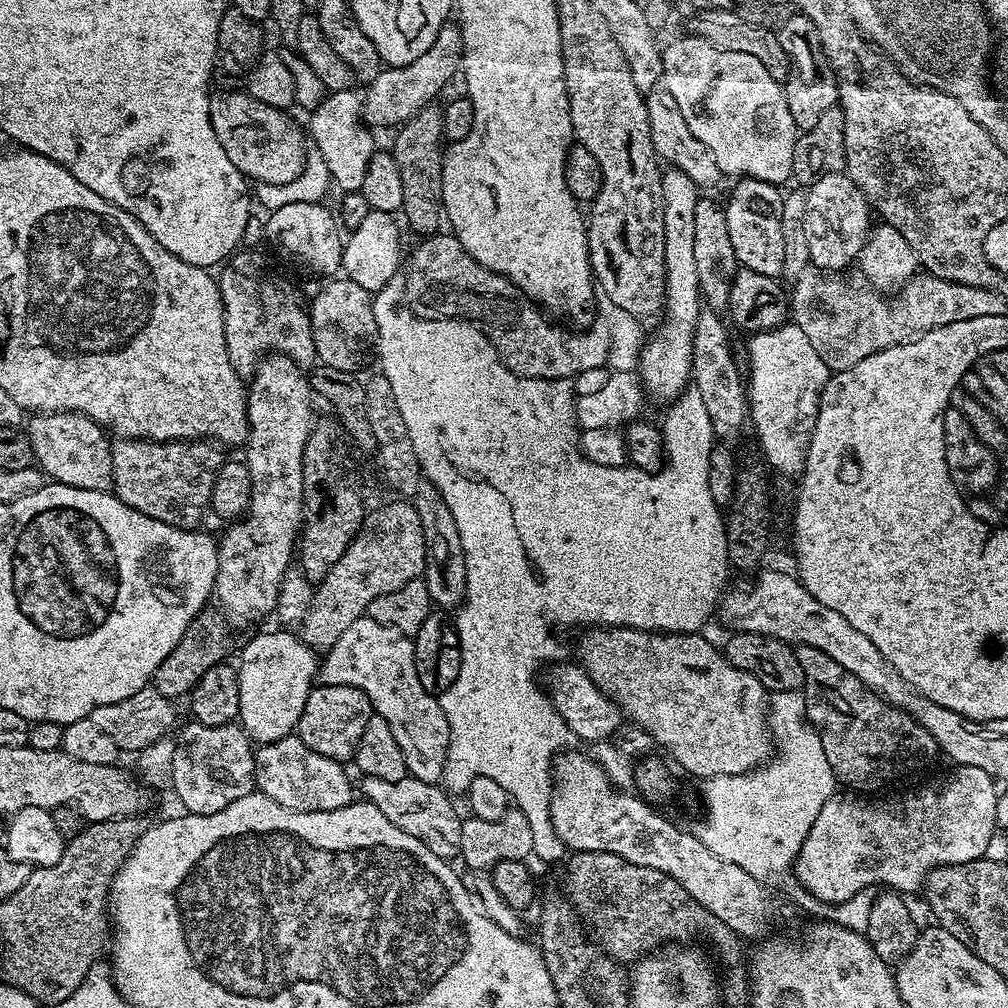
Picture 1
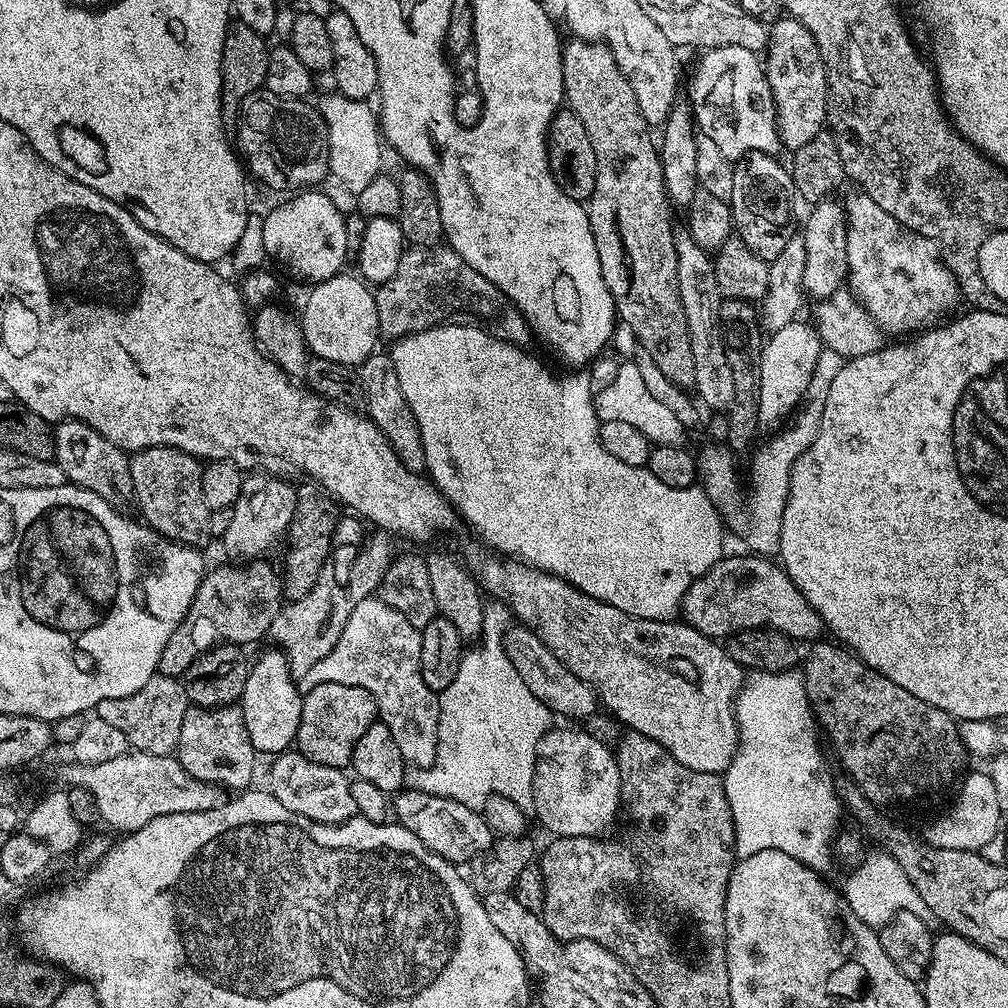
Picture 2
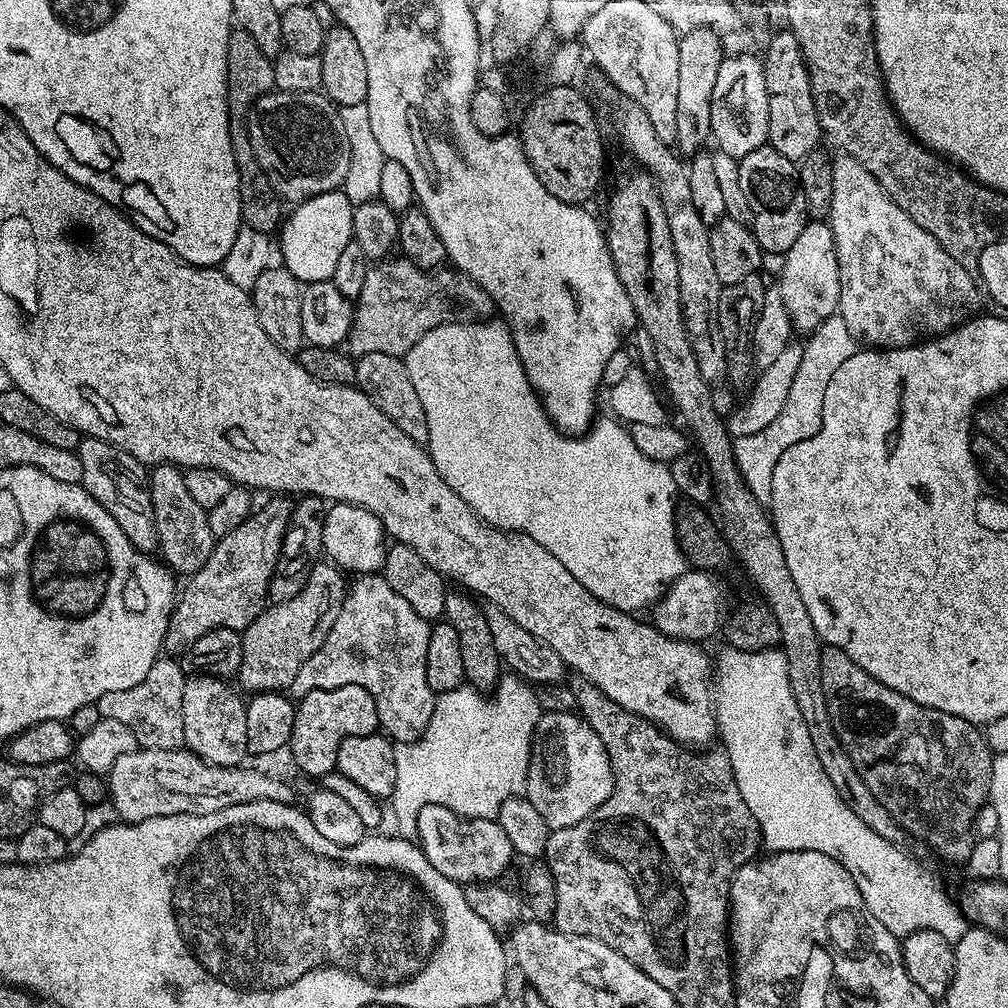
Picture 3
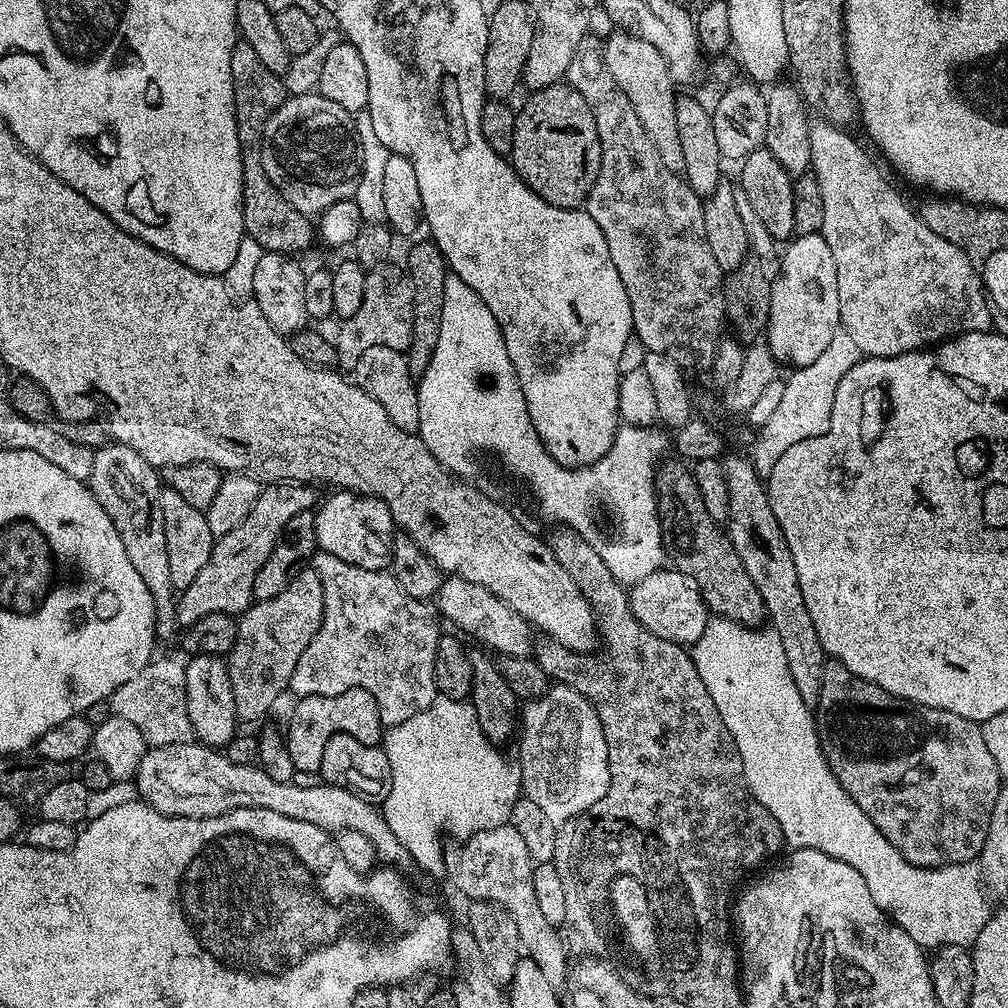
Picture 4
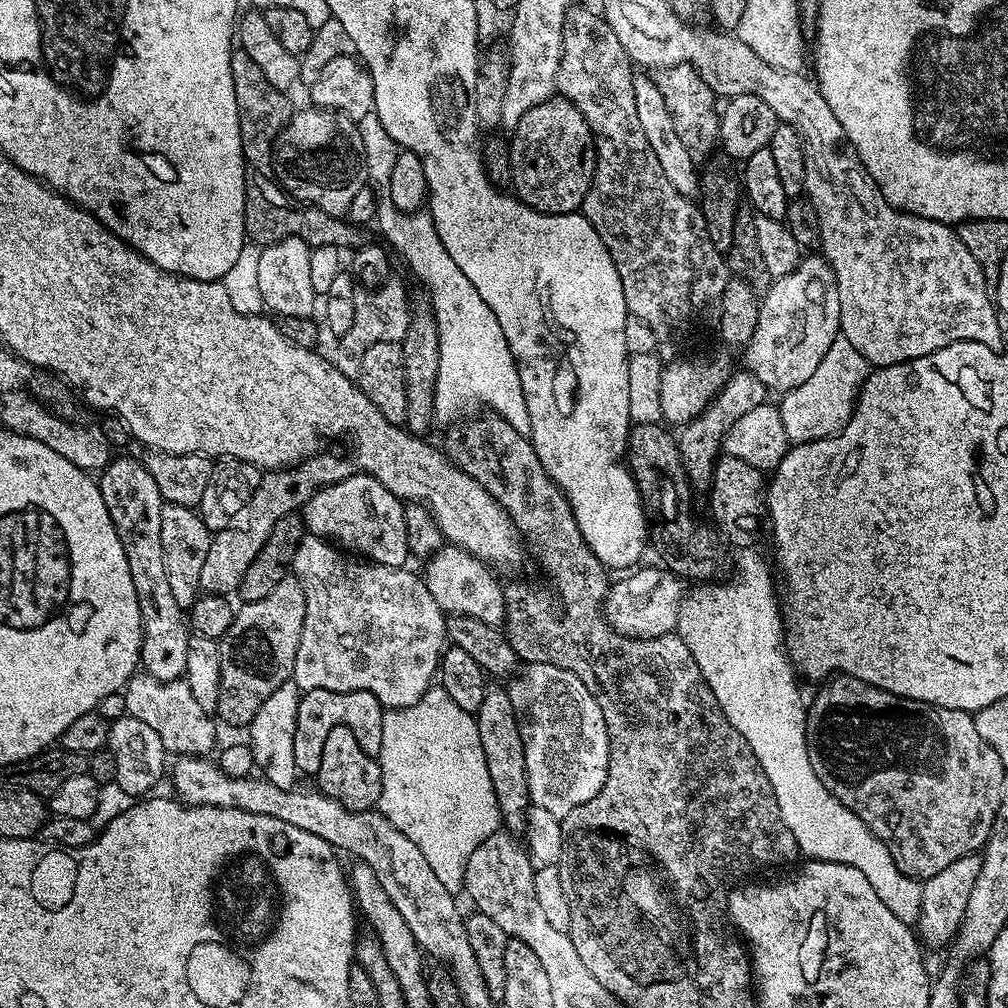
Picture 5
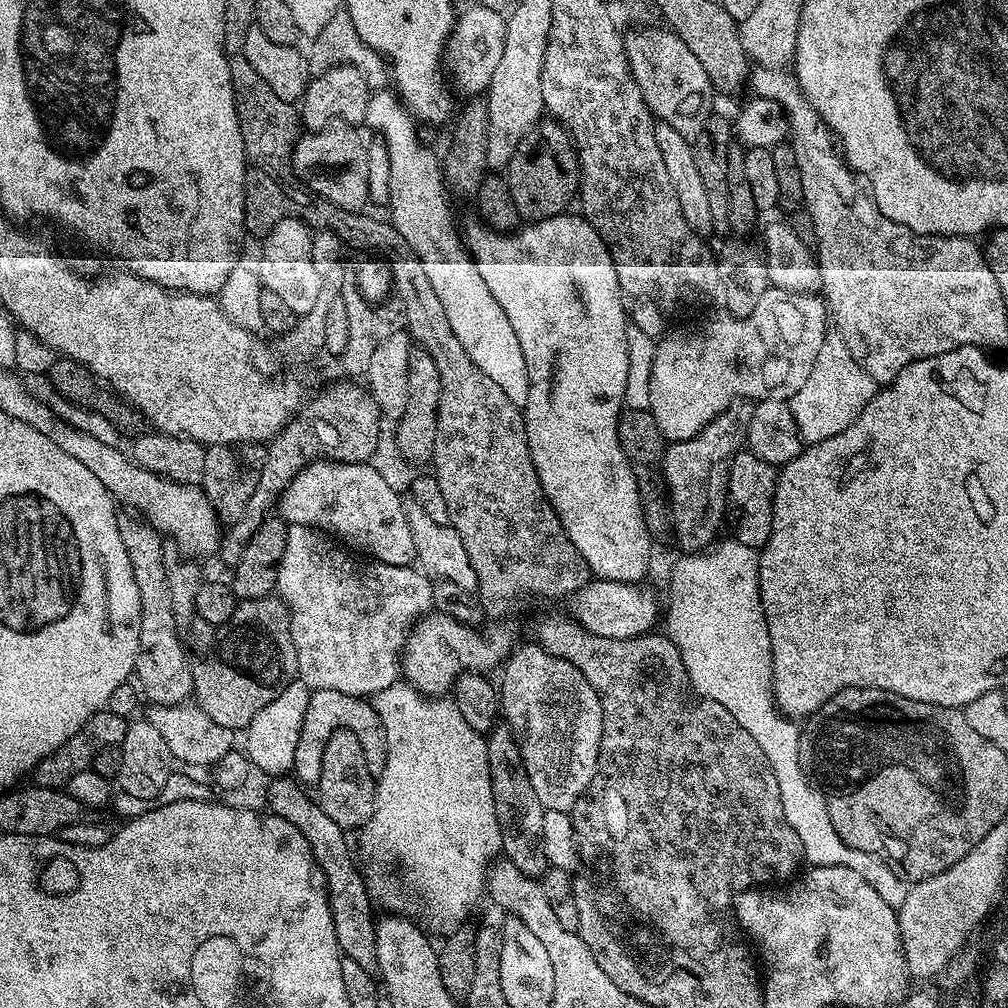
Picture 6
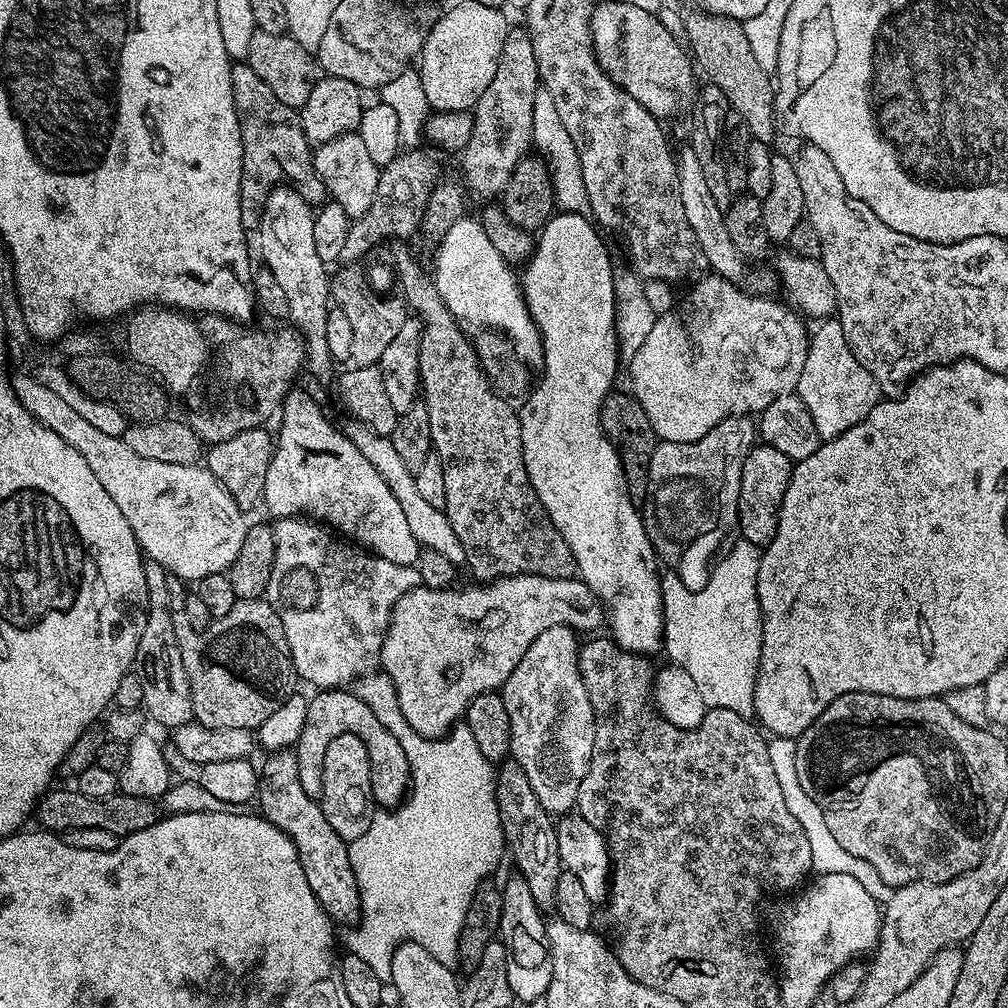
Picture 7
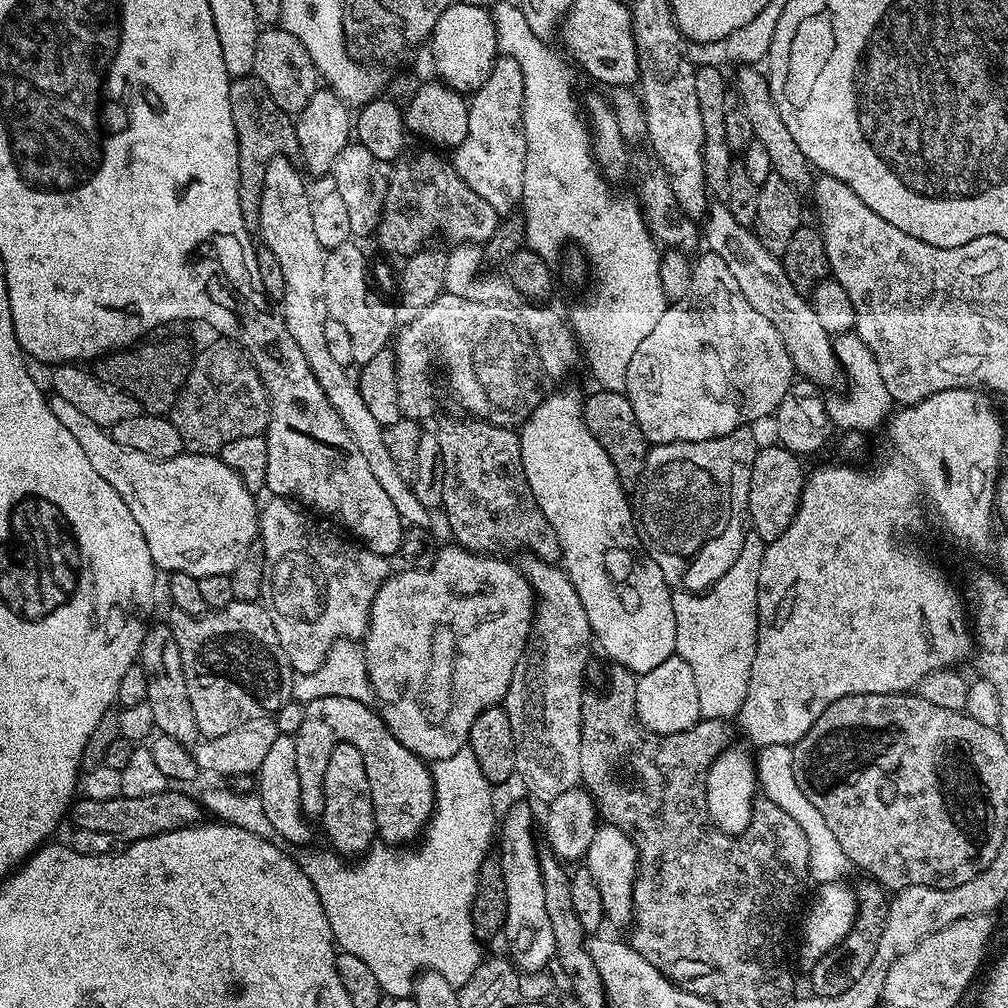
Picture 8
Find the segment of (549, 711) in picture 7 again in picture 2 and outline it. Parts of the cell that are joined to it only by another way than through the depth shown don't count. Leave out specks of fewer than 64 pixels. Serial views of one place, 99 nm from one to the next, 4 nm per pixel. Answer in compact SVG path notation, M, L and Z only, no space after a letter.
M576 726L549 728L536 747L531 807L553 837L599 837L622 808L620 771L611 747Z

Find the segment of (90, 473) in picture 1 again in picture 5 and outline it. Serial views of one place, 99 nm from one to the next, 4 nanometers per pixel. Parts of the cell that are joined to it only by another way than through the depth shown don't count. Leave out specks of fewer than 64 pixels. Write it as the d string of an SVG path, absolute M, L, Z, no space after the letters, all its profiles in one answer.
M128 454L117 455L120 456L117 460L116 457L109 459L99 473L98 483L102 502L106 502L106 510L122 542L122 550L126 550L130 578L134 578L140 616L144 619L140 663L143 671L156 680L178 680L186 670L190 625L185 609L178 606L170 590L170 578L166 578L166 558L162 558L162 506L166 502L143 463L124 455Z

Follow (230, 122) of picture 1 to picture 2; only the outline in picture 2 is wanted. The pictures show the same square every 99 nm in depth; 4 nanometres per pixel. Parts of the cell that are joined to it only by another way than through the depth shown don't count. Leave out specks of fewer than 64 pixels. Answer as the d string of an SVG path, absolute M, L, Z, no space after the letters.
M261 90L259 92L255 92L254 94L250 94L242 102L238 117L238 125L240 124L240 148L238 144L238 152L239 155L246 161L247 171L251 173L251 175L253 172L253 174L256 175L257 178L260 179L261 182L264 183L268 188L292 188L291 190L308 190L313 186L319 185L316 183L318 183L323 176L327 177L329 175L327 127L324 125L324 120L320 116L319 111L317 111L313 105L311 108L311 106L307 104L308 102L309 101L304 98L299 100L291 100L285 96L275 96L274 93L267 90Z

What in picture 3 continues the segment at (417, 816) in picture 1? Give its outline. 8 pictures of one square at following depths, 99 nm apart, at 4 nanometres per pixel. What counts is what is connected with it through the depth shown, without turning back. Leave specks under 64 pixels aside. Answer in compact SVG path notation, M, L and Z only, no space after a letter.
M427 804L421 808L416 819L415 839L430 866L434 866L438 874L446 874L446 878L461 886L499 881L500 875L514 861L510 838L506 838L506 830L502 830L500 823L496 820L462 818L446 806Z

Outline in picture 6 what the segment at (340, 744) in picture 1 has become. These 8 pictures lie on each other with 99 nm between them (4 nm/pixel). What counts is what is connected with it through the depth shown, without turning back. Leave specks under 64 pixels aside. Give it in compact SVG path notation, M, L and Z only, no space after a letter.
M315 690L309 698L306 716L299 731L298 746L295 747L292 772L301 785L319 785L322 770L322 750L326 750L326 742L330 742L330 734L334 730L345 728L364 741L364 753L368 759L368 766L373 773L379 774L386 766L386 738L382 730L382 722L378 714L372 709L371 703L363 696L342 694L338 690Z

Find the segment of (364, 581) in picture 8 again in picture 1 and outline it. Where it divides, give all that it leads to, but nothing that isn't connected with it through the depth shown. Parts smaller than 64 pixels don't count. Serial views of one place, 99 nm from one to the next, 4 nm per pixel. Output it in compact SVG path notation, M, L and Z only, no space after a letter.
M367 614L359 616L354 622L350 622L350 626L346 626L346 630L342 634L342 638L338 638L338 642L334 642L334 646L328 649L323 657L322 663L318 668L318 680L320 684L333 684L334 686L354 686L358 690L362 690L362 694L366 694L366 698L370 698L372 703L372 711L377 716L386 718L386 726L390 726L390 731L394 733L394 739L397 740L398 746L402 750L402 758L406 758L406 766L408 767L408 776L414 780L421 780L427 784L439 785L444 778L444 767L448 761L448 747L450 746L450 722L446 722L446 714L442 710L439 699L433 693L426 690L426 686L422 686L421 680L418 678L418 670L414 666L414 646L412 645L413 637L405 636L397 628L386 626L382 622L378 622L374 618L370 618Z

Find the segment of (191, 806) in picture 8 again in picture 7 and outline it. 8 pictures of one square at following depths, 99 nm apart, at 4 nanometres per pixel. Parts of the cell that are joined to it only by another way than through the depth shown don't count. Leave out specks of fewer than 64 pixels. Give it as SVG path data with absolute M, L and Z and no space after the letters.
M53 787L44 793L44 797L36 805L34 816L35 819L40 819L41 829L63 834L69 828L78 830L98 828L98 830L110 830L110 834L123 838L130 834L138 834L138 830L146 830L146 826L154 826L154 822L158 819L157 801L123 794L110 798L86 798L86 794L68 788Z

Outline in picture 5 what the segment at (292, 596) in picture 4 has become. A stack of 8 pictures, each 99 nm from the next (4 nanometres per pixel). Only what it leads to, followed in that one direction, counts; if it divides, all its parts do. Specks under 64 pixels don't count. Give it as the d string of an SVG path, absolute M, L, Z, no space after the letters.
M289 574L274 586L266 598L249 604L241 603L236 608L236 617L226 630L226 634L220 637L220 657L222 658L222 670L220 671L220 693L218 694L218 706L215 715L221 721L228 724L241 724L247 726L258 712L259 707L266 702L266 698L278 690L278 686L287 680L291 680L294 670L294 658L298 654L298 646L302 638L302 622L306 618L306 594L302 590L302 582Z

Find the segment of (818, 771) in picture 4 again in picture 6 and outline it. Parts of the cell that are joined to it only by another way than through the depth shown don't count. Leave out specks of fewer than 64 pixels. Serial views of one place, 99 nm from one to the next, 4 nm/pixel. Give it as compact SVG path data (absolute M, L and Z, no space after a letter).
M734 606L734 612L724 612L712 618L678 618L674 610L666 610L662 616L662 624L665 624L666 635L678 646L682 654L682 662L686 666L688 683L691 691L697 697L718 702L718 706L726 706L730 714L734 714L734 722L746 730L758 742L762 754L768 759L768 765L772 768L774 778L778 778L778 790L782 794L782 810L786 814L786 822L794 826L794 834L804 847L804 858L809 865L829 868L830 866L842 866L862 874L878 894L891 908L899 909L900 903L906 898L909 885L886 867L878 857L872 856L869 852L854 850L838 838L834 830L834 824L830 822L830 814L826 810L826 802L819 791L804 776L800 765L800 733L795 719L789 718L780 711L776 705L776 697L772 694L772 635L768 629L768 623L764 617L762 606Z

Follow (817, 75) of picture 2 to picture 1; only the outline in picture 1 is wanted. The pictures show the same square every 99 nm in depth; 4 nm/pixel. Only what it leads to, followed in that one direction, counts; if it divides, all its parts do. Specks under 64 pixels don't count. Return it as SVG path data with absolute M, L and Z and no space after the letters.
M801 15L791 17L778 28L778 35L782 50L786 50L788 55L788 79L782 84L786 106L790 106L797 129L803 130L817 124L824 111L837 107L840 92L836 88L836 76L822 50L818 30L810 18Z

